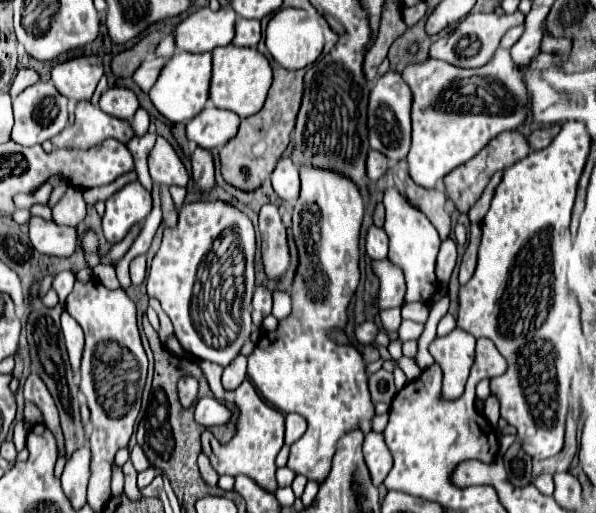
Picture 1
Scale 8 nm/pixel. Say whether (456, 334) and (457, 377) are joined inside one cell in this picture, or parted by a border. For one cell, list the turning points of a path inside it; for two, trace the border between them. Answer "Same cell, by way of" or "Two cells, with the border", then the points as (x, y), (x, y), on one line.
Same cell, by way of (463, 356)

